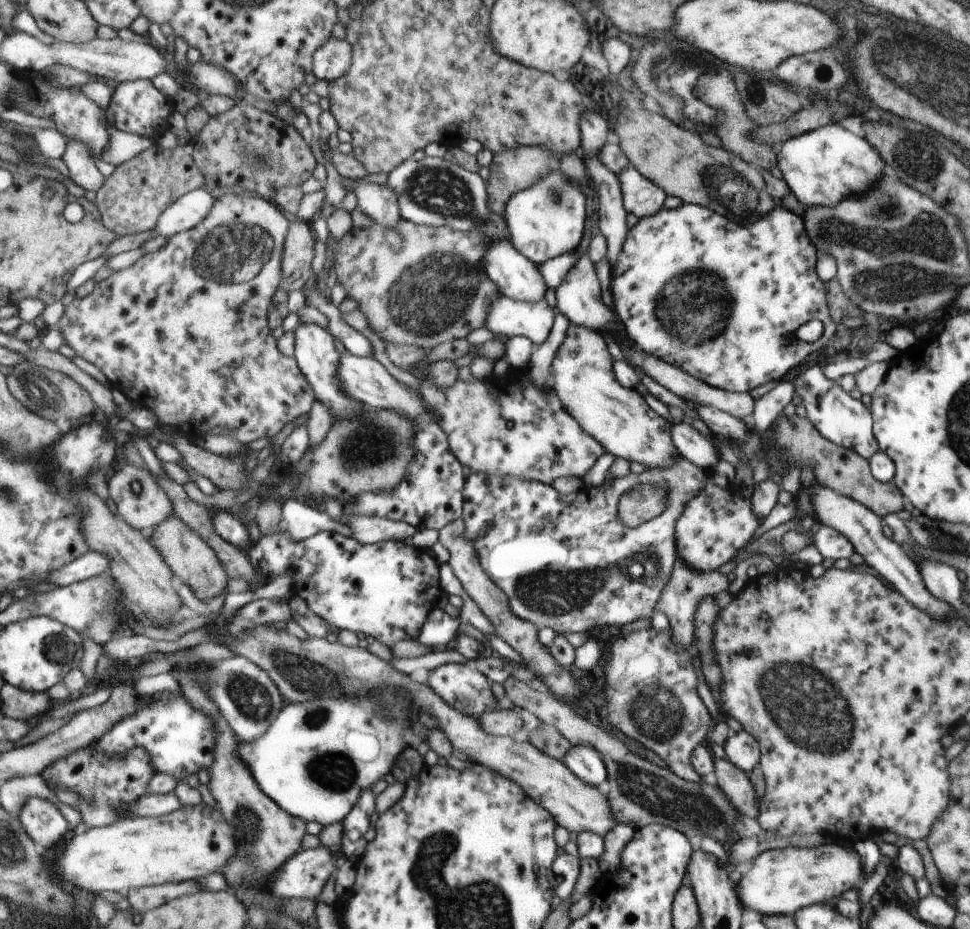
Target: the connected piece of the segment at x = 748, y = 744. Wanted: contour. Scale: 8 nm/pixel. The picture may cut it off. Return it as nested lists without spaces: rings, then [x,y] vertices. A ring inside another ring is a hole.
[[[747,731],[730,733],[722,745],[725,750],[725,759],[747,774],[755,768],[759,760],[759,746],[755,738],[752,738]]]

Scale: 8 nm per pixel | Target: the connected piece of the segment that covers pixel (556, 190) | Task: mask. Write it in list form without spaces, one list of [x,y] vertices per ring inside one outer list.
[[[553,170],[529,188],[515,192],[505,202],[503,222],[512,246],[531,263],[543,264],[549,258],[573,252],[577,248],[585,222],[583,193],[579,186],[571,184],[571,180],[561,174],[561,170]]]

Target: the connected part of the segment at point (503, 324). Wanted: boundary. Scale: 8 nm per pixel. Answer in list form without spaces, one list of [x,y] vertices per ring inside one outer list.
[[[497,296],[485,316],[485,330],[507,339],[524,338],[538,347],[549,335],[555,309],[541,298],[539,302],[522,302]]]

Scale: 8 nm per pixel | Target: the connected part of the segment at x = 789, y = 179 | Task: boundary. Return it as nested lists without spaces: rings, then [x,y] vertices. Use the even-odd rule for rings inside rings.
[[[837,123],[789,138],[789,141],[776,147],[775,162],[785,185],[803,208],[835,206],[849,196],[867,192],[871,184],[888,171],[880,154],[869,146],[865,138],[851,134]]]

